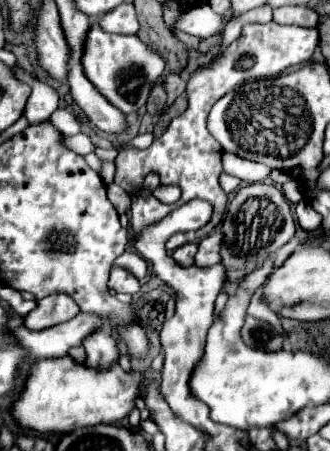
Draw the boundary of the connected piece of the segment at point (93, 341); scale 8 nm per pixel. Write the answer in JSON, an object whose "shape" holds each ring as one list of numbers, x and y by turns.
{"shape":[[107,330,93,332,91,336,87,336,87,340,83,340,83,348,85,348,85,366,91,368,103,368,105,364,119,358,117,342]]}

